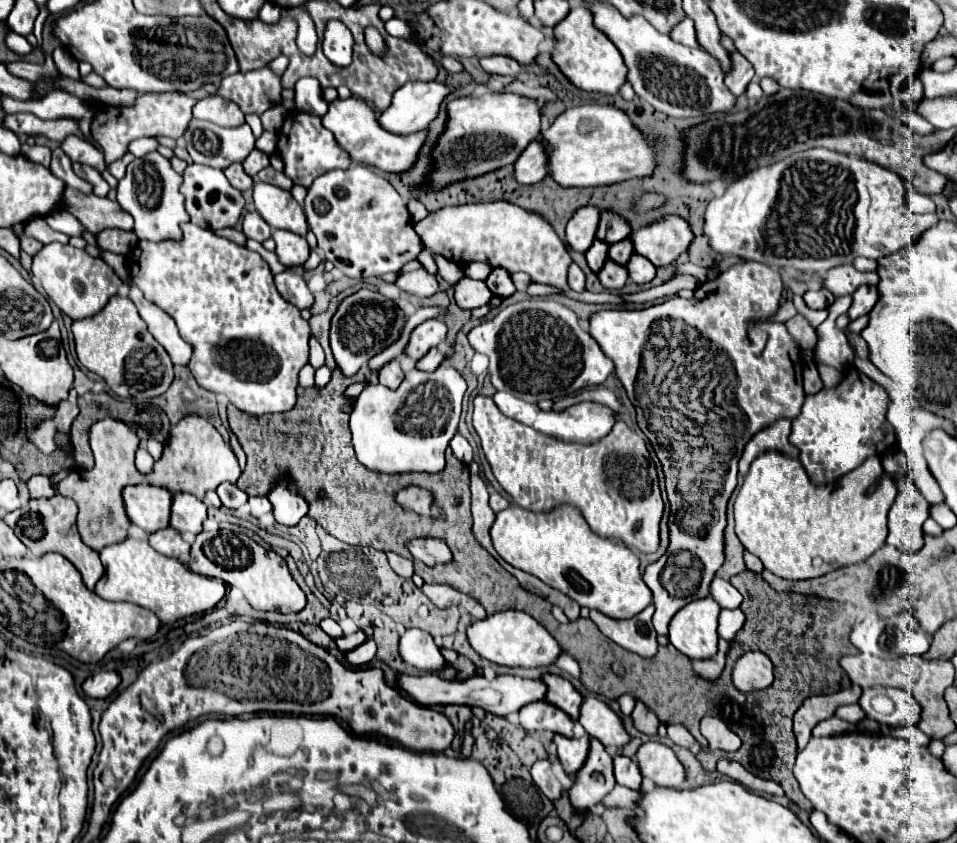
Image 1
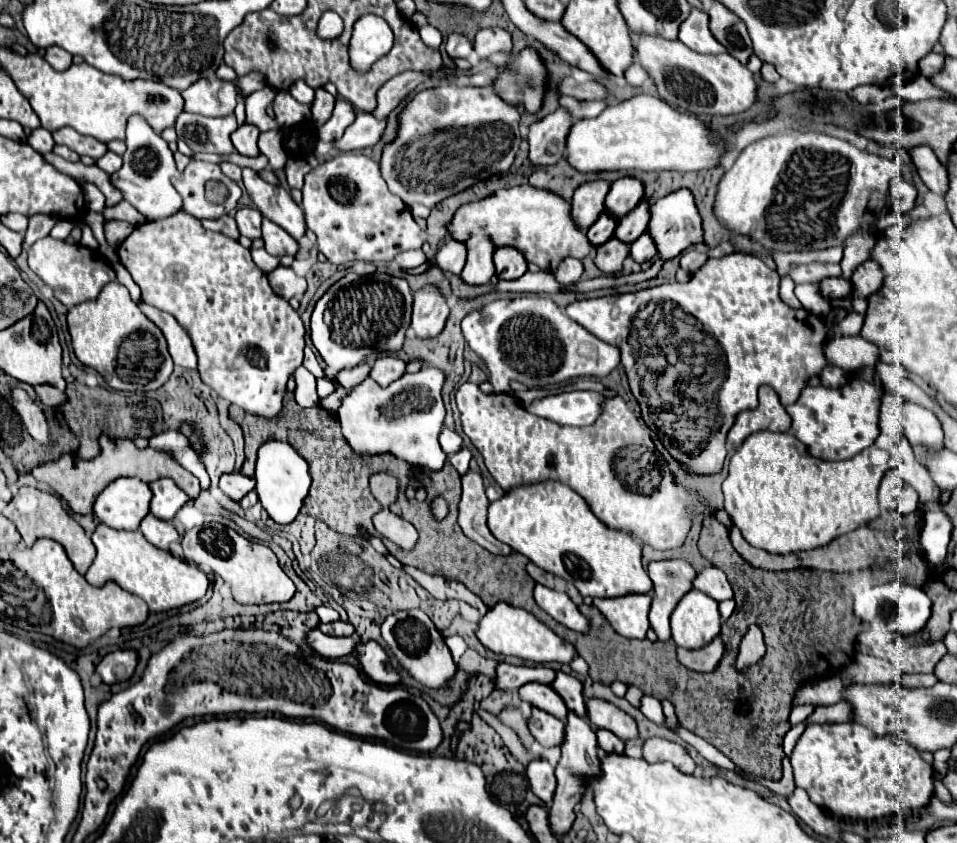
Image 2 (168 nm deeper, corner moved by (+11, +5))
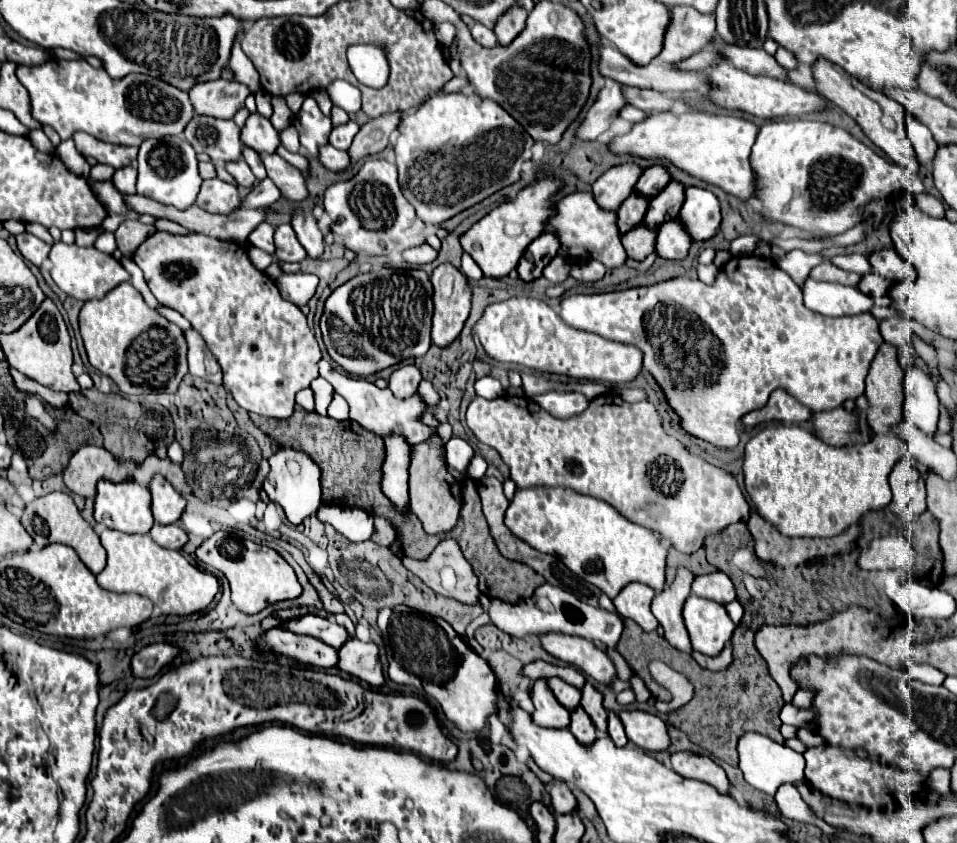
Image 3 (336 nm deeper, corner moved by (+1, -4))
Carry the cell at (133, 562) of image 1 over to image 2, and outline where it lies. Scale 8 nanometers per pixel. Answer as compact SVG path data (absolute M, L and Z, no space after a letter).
M100 523L92 533L92 543L96 547L96 559L88 573L84 575L86 581L94 587L102 587L108 581L114 581L124 591L144 599L152 613L200 601L208 591L210 581L202 569L172 557L168 551L156 549L144 539L144 535L138 529L136 531L110 529L108 525Z

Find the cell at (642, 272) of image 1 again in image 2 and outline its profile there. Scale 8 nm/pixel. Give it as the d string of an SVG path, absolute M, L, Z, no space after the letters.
M640 235L632 245L630 245L630 259L634 259L636 263L646 263L650 259L654 259L654 243L650 239L650 235Z

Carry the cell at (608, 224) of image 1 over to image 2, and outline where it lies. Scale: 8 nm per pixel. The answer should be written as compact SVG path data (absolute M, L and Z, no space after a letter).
M632 177L618 179L616 183L612 183L606 195L604 211L610 211L614 219L622 219L640 203L642 193L644 193L644 185L638 179L632 179Z

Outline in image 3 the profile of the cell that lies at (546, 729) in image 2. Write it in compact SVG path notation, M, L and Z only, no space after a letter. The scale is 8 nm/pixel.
M546 678L534 680L532 702L534 702L532 718L536 720L536 724L544 728L568 728L570 712L554 698L552 690L548 688Z

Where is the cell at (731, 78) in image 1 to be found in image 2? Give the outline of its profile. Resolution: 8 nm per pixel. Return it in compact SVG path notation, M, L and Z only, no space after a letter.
M710 1L708 15L714 39L722 43L732 57L736 57L742 65L746 65L752 55L752 49L744 23L738 23L738 19L734 19L734 15L730 15L730 11L726 11L726 7L720 7L720 3L716 1Z

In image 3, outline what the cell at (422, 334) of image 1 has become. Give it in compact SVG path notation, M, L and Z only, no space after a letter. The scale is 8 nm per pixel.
M448 262L436 266L430 280L434 284L432 342L448 346L458 338L470 314L472 288L466 274Z

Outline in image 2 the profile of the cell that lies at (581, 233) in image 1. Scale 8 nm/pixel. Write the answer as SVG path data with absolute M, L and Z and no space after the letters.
M590 181L574 191L570 215L578 229L588 229L598 219L598 215L604 211L604 197L608 189L610 183L606 181Z

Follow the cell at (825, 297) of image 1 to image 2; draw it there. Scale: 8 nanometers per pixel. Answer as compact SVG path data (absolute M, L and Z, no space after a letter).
M838 277L838 279L822 279L818 283L820 295L826 299L842 299L850 295L850 281Z

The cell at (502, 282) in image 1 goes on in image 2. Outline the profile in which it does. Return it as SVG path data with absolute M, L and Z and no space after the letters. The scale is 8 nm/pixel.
M502 247L494 251L494 267L496 267L494 275L504 281L518 279L526 273L526 261L512 247Z

